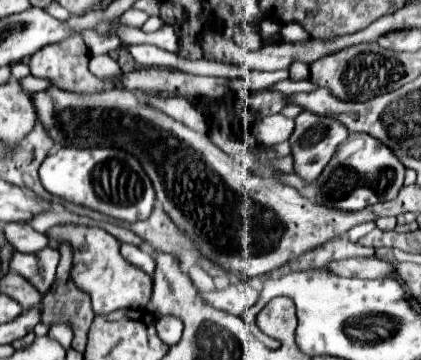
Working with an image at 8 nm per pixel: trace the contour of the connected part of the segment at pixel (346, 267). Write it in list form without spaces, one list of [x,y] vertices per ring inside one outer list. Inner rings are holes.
[[[348,258],[340,262],[330,262],[326,266],[334,274],[352,278],[390,278],[394,276],[394,266],[390,260],[380,258]]]

